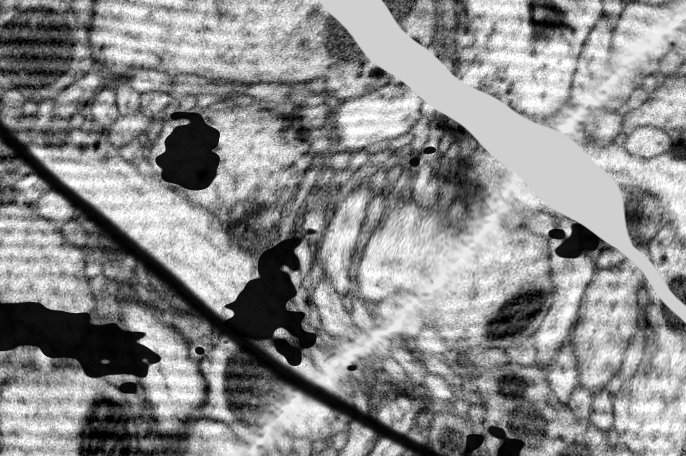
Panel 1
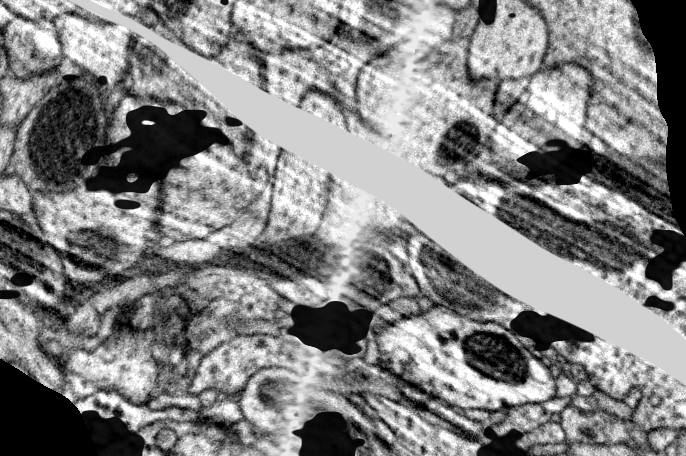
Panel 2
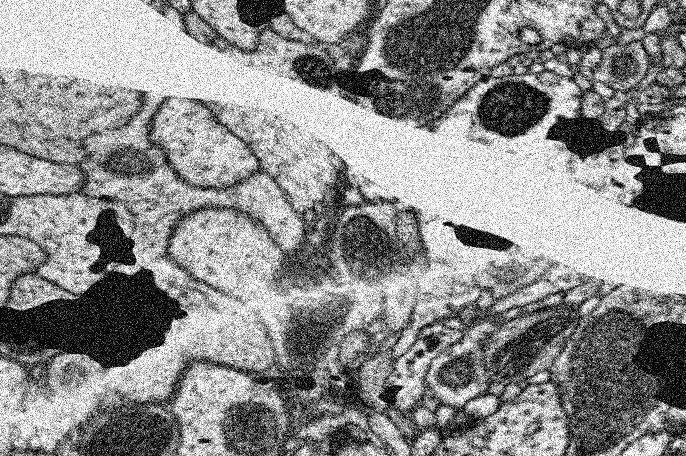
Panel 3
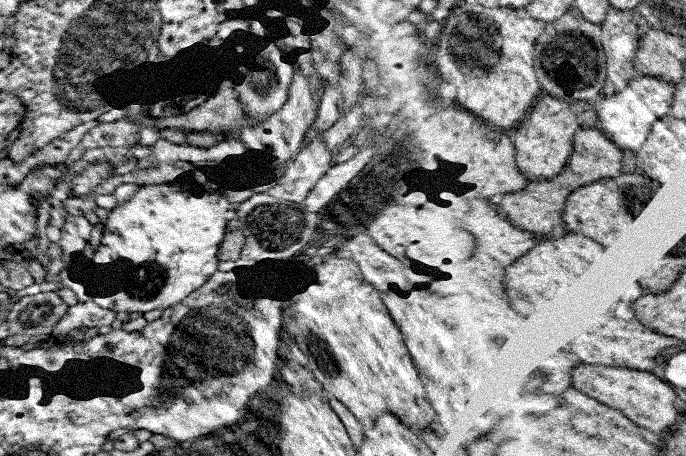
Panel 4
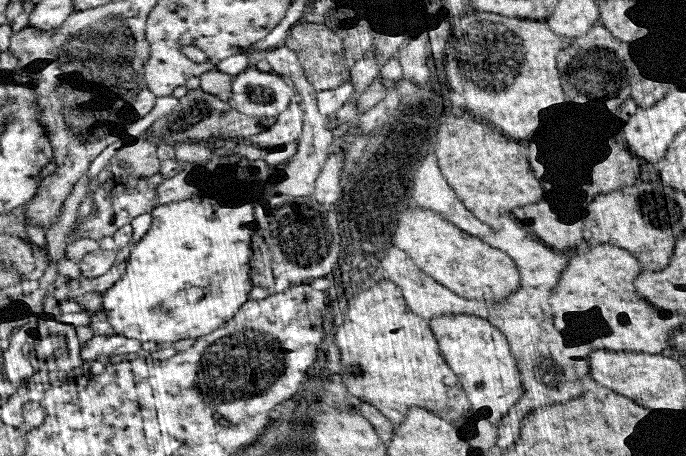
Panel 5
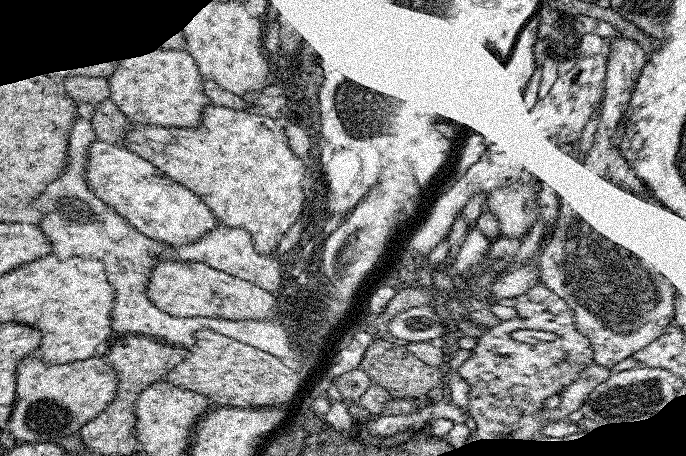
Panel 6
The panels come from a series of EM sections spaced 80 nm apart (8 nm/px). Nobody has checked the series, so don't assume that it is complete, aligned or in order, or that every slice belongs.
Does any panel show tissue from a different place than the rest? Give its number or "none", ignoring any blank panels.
1

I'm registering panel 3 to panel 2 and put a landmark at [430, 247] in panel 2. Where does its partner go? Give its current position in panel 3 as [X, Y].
[379, 102]

